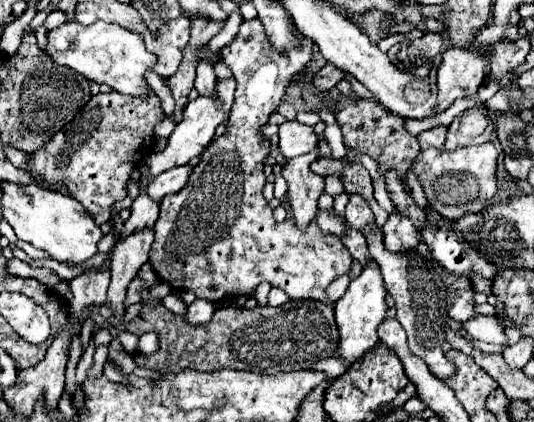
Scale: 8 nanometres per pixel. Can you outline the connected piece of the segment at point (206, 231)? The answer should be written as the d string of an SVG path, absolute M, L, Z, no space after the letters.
M258 19L244 21L236 39L220 49L224 63L230 67L232 75L238 81L236 101L230 109L230 117L226 123L226 133L216 137L200 155L200 163L188 177L188 183L182 191L174 195L166 195L160 201L160 217L154 225L154 243L150 249L150 265L156 277L170 285L174 291L194 291L198 299L220 301L230 295L246 295L252 297L256 287L262 281L268 281L272 287L280 287L288 293L290 299L312 299L320 303L332 303L326 295L326 287L342 273L350 271L352 255L346 251L342 241L336 235L324 235L318 227L316 219L312 219L306 227L300 227L294 217L278 223L274 219L274 209L264 199L264 157L268 157L268 149L264 149L264 141L260 141L260 125L268 121L270 113L280 105L286 87L292 77L310 61L312 41L306 39L304 49L290 53L288 57L280 57L268 45L264 37L264 27Z

